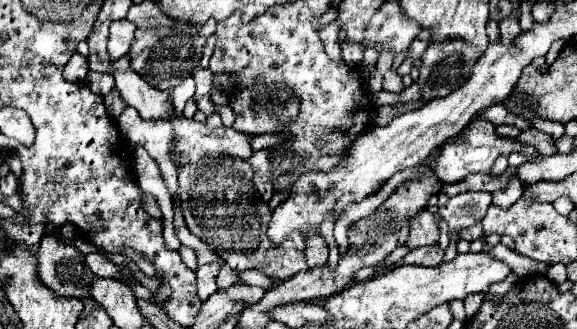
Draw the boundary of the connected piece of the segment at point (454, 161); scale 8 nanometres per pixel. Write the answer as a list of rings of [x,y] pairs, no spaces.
[[[476,118],[468,128],[464,128],[464,132],[462,132],[462,136],[458,136],[458,140],[444,144],[440,156],[434,158],[434,172],[442,180],[442,184],[456,184],[456,182],[462,182],[468,174],[474,174],[474,172],[488,174],[498,156],[510,156],[512,152],[520,152],[528,160],[540,158],[536,148],[524,146],[518,140],[512,140],[512,138],[502,138],[502,136],[496,134],[496,126],[492,122],[488,122],[484,118]]]

